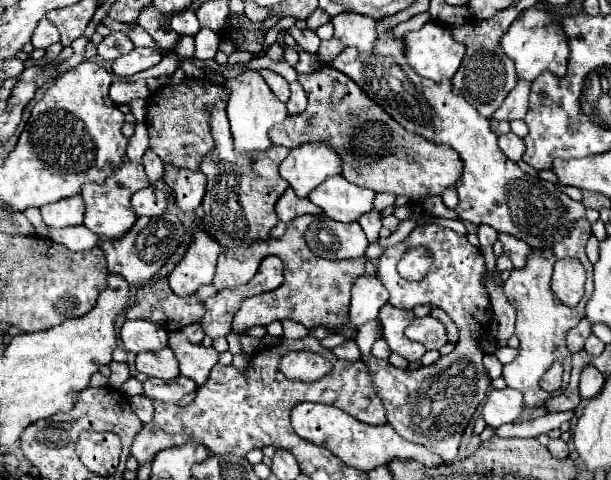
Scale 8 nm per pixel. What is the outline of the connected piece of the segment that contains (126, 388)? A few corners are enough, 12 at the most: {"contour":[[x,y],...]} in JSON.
{"contour":[[129,378],[121,386],[127,398],[143,394],[139,380]]}

